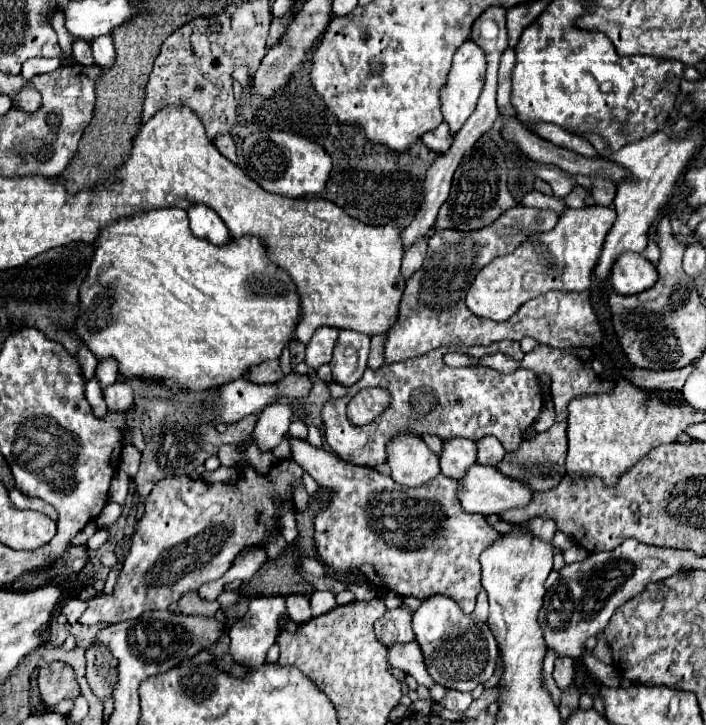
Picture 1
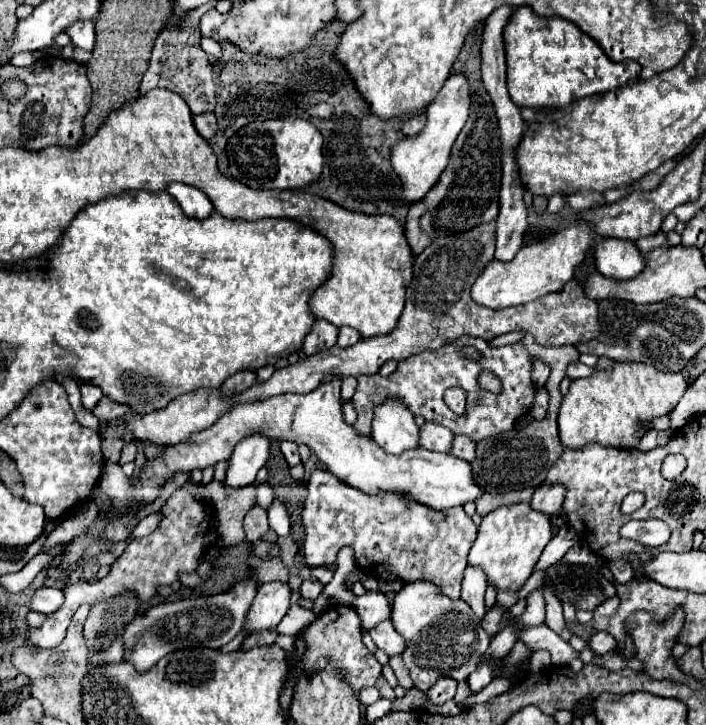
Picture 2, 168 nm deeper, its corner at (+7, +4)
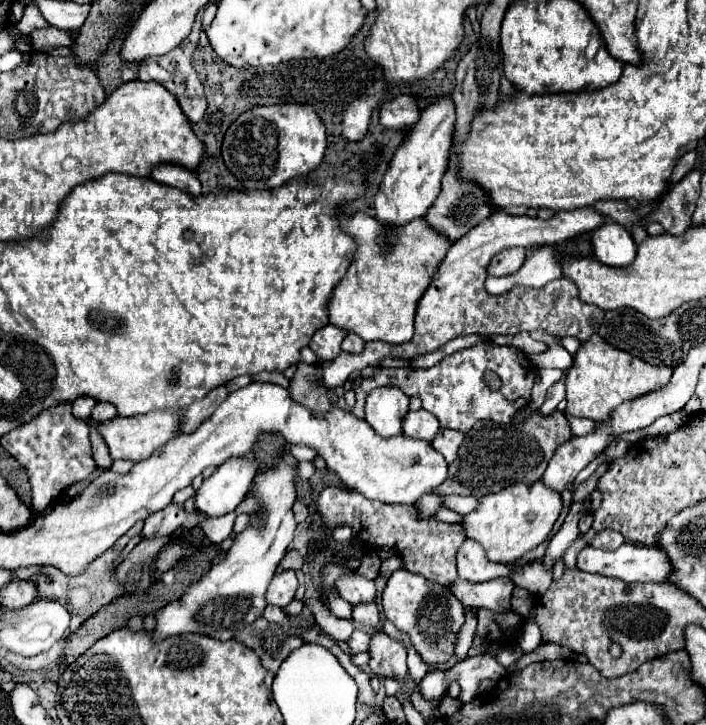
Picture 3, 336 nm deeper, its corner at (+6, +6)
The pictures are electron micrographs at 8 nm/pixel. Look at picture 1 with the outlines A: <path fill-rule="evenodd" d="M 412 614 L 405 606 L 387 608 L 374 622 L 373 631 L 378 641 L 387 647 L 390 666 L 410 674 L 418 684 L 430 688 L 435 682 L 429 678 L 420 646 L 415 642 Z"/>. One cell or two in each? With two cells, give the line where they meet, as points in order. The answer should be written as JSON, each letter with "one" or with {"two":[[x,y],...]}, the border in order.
{"A":{"two":[[414,641],[393,643],[387,647]]}}

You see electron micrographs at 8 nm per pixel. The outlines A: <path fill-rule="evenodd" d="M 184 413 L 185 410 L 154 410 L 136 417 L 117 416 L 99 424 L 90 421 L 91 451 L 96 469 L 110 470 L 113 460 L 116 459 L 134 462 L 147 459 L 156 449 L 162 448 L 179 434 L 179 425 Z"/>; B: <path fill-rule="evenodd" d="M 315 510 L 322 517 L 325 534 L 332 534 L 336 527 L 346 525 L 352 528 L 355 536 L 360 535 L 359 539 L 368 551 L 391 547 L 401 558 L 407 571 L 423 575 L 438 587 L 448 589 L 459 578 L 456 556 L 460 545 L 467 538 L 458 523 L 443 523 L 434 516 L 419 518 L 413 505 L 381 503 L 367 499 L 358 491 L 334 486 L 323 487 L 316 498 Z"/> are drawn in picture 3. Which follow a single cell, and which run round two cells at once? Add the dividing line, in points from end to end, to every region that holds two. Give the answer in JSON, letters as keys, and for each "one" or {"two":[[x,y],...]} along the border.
{"A":{"two":[[98,424],[97,432],[107,446],[112,460]]},"B":"one"}

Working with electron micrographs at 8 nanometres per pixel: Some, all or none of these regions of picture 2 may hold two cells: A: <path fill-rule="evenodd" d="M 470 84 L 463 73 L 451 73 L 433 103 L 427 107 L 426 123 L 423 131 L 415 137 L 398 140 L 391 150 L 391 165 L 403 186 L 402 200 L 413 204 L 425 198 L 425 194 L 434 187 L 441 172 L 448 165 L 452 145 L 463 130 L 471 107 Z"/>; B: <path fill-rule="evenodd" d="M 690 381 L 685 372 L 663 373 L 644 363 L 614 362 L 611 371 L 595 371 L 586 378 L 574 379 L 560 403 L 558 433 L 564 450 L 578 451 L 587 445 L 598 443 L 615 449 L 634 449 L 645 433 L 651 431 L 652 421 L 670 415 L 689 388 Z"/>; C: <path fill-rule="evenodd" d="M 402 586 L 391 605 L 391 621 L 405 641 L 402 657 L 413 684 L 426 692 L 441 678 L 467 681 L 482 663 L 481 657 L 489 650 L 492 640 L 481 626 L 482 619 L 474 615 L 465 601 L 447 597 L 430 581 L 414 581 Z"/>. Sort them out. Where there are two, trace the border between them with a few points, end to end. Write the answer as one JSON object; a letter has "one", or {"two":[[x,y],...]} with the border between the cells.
{"A":"one","B":"one","C":"one"}

